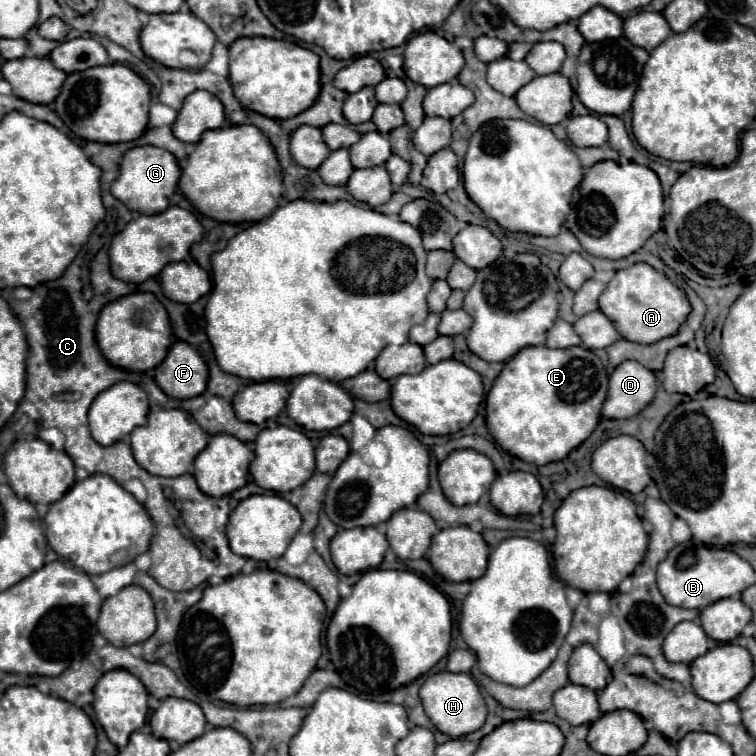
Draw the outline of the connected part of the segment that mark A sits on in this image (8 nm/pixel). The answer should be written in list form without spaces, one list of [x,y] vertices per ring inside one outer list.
[[[638,262],[624,270],[618,270],[602,292],[600,310],[616,324],[616,330],[630,342],[654,344],[662,338],[674,336],[680,324],[690,314],[690,302],[686,292],[672,284],[662,272],[654,270],[650,264]]]

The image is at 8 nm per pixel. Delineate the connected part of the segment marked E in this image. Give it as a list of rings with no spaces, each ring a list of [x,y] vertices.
[[[528,346],[522,348],[516,356],[512,356],[498,378],[494,380],[488,396],[486,396],[486,424],[490,436],[500,444],[502,450],[512,456],[544,466],[556,460],[562,460],[580,446],[596,428],[600,420],[600,408],[606,400],[608,392],[608,376],[600,362],[600,358],[582,346],[552,350],[548,346]]]

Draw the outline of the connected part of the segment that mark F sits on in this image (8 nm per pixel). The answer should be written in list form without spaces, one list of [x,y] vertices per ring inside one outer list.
[[[174,342],[168,356],[156,368],[156,384],[166,396],[186,400],[200,396],[206,390],[208,366],[200,358],[198,350],[184,342]]]

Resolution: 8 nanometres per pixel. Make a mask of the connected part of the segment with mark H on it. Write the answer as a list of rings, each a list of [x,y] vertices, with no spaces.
[[[438,672],[438,674],[428,676],[424,680],[424,684],[420,686],[420,700],[422,700],[424,712],[430,718],[430,722],[440,732],[444,732],[452,738],[460,738],[460,736],[466,736],[470,732],[476,732],[478,728],[482,728],[482,724],[486,720],[486,702],[480,694],[478,684],[472,680],[470,674]]]

